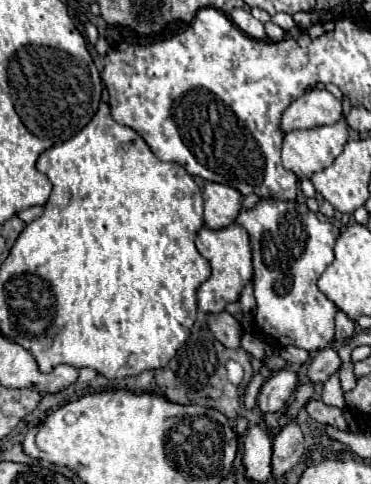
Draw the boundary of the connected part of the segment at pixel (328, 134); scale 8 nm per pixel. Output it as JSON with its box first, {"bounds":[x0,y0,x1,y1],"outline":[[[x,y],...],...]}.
{"bounds":[283,118,349,180],"outline":[[[341,118],[341,120],[337,120],[335,124],[329,124],[329,126],[317,126],[317,128],[311,128],[311,130],[287,132],[285,138],[283,138],[283,166],[287,170],[291,170],[297,176],[297,180],[311,178],[315,172],[329,168],[335,162],[335,158],[343,152],[343,146],[349,138],[347,128],[349,126],[347,126],[345,118]]]}

